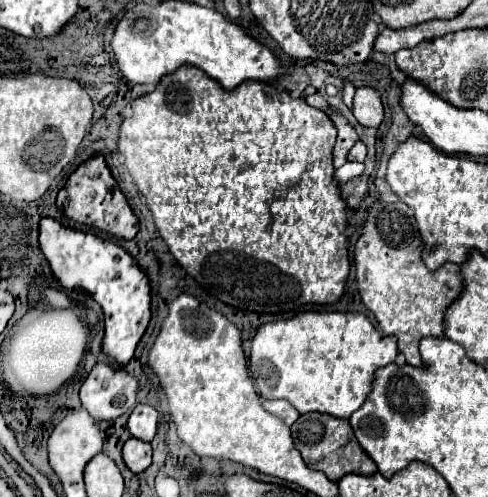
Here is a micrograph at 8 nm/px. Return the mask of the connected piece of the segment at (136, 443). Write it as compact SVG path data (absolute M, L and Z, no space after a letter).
M127 439L125 445L123 445L123 459L125 459L125 465L133 471L133 473L141 473L145 471L149 465L151 465L151 455L153 455L153 449L151 449L151 443L145 443L141 439Z

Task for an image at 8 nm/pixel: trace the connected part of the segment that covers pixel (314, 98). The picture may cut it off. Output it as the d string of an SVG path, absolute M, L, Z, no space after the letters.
M313 93L313 95L307 95L307 97L303 97L303 99L305 99L305 103L307 103L307 105L311 105L311 107L315 107L315 109L323 111L323 113L329 113L329 111L331 111L331 107L329 107L327 99L325 99L321 93Z

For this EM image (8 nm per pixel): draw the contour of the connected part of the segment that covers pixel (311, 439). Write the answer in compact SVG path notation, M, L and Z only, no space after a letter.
M305 413L293 423L291 433L305 465L309 465L309 469L323 471L331 481L339 481L347 473L357 473L357 475L377 473L375 461L371 461L369 455L359 447L347 419L335 419L323 413Z

